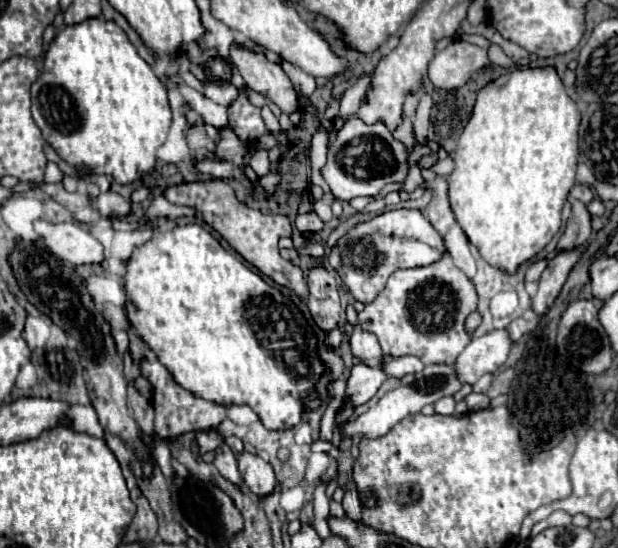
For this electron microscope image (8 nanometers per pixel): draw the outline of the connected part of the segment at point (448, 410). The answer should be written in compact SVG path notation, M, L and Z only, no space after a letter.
M441 398L439 402L435 402L435 412L443 414L443 416L451 416L455 410L455 400L453 398Z

